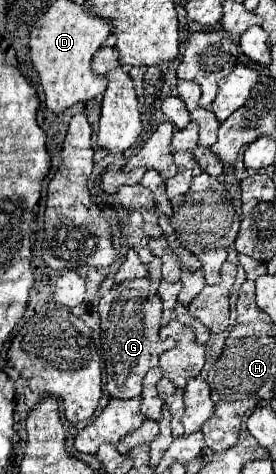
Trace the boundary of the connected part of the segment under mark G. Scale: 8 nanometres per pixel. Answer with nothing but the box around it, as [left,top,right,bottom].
[99,276,175,398]

